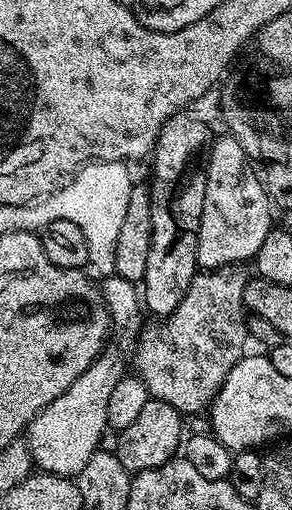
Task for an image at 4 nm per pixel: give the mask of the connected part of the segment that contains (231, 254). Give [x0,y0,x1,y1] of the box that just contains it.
[196,136,274,271]

